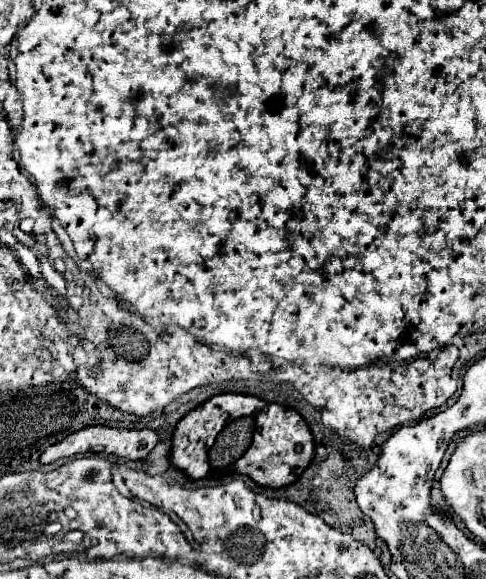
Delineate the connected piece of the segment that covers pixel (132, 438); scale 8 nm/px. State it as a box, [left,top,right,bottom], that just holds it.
[40,425,158,465]

